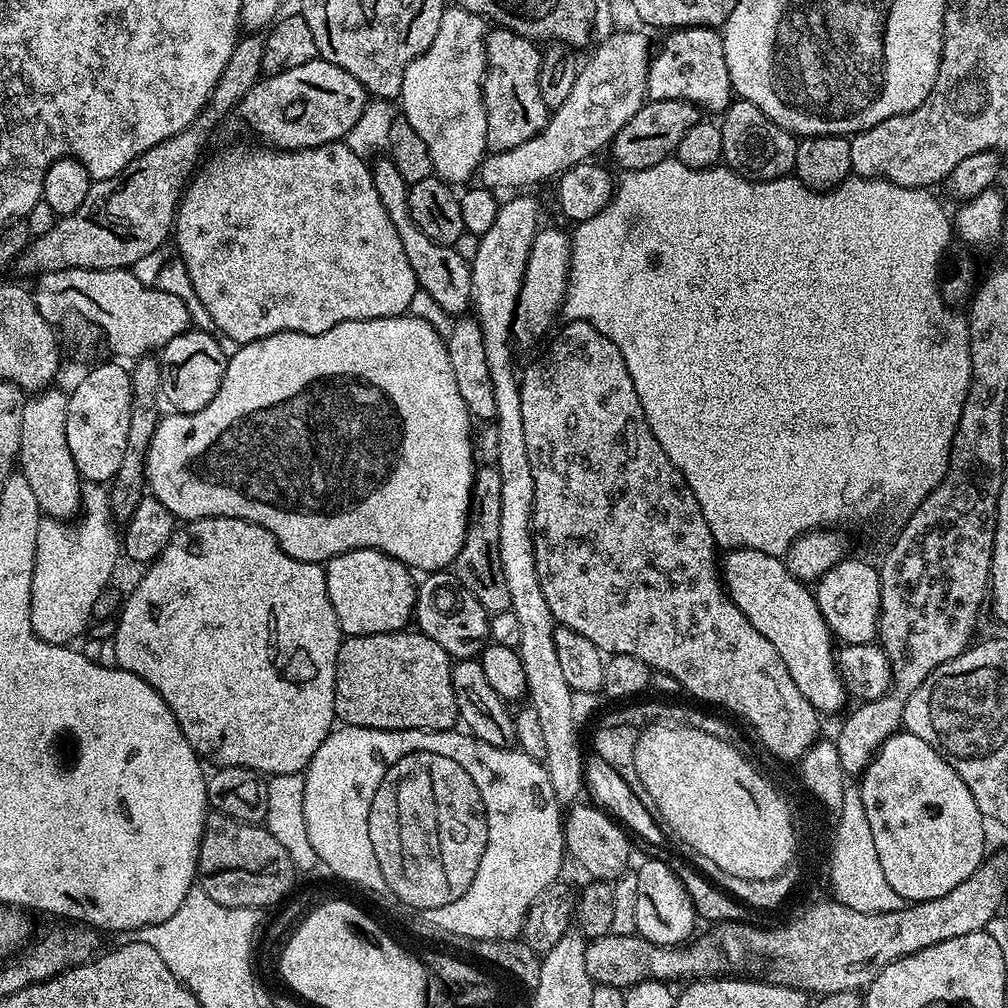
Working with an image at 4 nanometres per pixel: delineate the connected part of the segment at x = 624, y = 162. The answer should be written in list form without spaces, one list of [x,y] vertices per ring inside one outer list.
[[[649,99],[618,130],[615,140],[610,145],[610,152],[616,155],[616,160],[621,164],[621,169],[637,172],[646,170],[650,166],[658,166],[658,162],[669,159],[675,153],[678,142],[686,138],[690,126],[700,123],[702,109],[697,104],[691,104],[685,100],[653,100]]]

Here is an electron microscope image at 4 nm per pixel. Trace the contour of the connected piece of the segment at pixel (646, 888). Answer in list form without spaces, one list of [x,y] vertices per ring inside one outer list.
[[[648,860],[635,871],[638,874],[638,903],[634,914],[638,935],[655,944],[683,945],[698,925],[698,917],[690,902],[690,894],[686,894],[686,886],[682,886],[678,878],[676,868],[664,860]]]

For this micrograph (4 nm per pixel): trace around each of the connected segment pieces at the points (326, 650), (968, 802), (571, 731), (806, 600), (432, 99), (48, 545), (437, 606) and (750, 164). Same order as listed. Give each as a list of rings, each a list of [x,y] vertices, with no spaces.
[[[207,516],[201,520],[187,521],[172,533],[170,542],[162,554],[143,569],[144,577],[136,584],[132,593],[127,593],[116,620],[116,635],[110,648],[116,651],[115,663],[130,674],[138,674],[170,706],[186,742],[209,765],[229,768],[242,766],[271,778],[278,774],[303,773],[314,758],[318,746],[333,731],[337,723],[334,710],[336,693],[336,655],[340,649],[342,633],[334,606],[330,606],[330,594],[326,594],[326,574],[319,564],[302,562],[290,558],[279,546],[276,539],[265,528],[229,516]]]
[[[906,730],[896,732],[877,749],[875,756],[872,757],[867,768],[859,777],[858,783],[861,788],[862,803],[865,806],[867,821],[870,822],[871,833],[874,836],[875,849],[882,864],[882,871],[886,880],[890,882],[890,886],[898,892],[904,902],[933,900],[934,898],[942,898],[942,894],[950,894],[950,890],[954,890],[954,886],[966,882],[966,878],[970,878],[970,874],[974,874],[976,867],[984,861],[986,855],[986,849],[984,849],[985,817],[979,812],[978,805],[974,802],[974,797],[970,794],[966,784],[962,782],[962,778],[958,778],[958,774],[944,761],[944,757],[939,752],[934,751],[926,742],[922,742],[922,738],[918,738]]]
[[[502,504],[502,527],[498,533],[498,546],[500,547],[500,561],[504,567],[506,578],[506,590],[510,590],[512,607],[510,611],[518,618],[520,626],[520,642],[518,651],[524,669],[526,670],[526,682],[528,683],[528,696],[530,706],[538,710],[538,719],[542,721],[542,731],[546,742],[546,759],[542,762],[550,774],[550,786],[554,786],[554,794],[561,805],[571,806],[581,799],[580,791],[584,792],[585,785],[585,759],[586,752],[580,749],[580,732],[576,729],[576,704],[573,699],[572,687],[566,682],[558,662],[558,650],[554,650],[554,634],[558,627],[556,619],[552,617],[549,603],[542,594],[542,582],[538,578],[536,569],[536,541],[524,540],[524,516],[520,514],[522,508],[514,504]]]
[[[746,548],[723,553],[722,583],[734,606],[746,614],[750,626],[778,650],[778,658],[786,662],[786,670],[790,670],[790,678],[802,690],[802,698],[821,714],[838,711],[850,695],[836,667],[833,634],[826,626],[826,618],[822,618],[822,610],[818,610],[809,585],[797,580],[781,557]]]
[[[455,6],[445,7],[444,13],[442,14],[442,26],[438,28],[438,34],[434,36],[434,42],[430,44],[430,46],[426,49],[425,52],[422,53],[418,58],[414,58],[414,62],[410,62],[410,66],[406,66],[406,74],[402,78],[402,90],[400,91],[398,97],[398,104],[401,108],[404,107],[404,112],[402,112],[403,119],[408,120],[410,122],[410,126],[414,126],[414,130],[418,130],[418,135],[422,138],[422,142],[426,142],[426,150],[430,150],[430,158],[432,159],[432,171],[435,175],[439,176],[441,180],[445,180],[446,183],[451,184],[453,186],[464,186],[469,183],[468,180],[477,175],[478,169],[480,167],[480,163],[484,161],[486,153],[489,151],[488,147],[488,119],[486,118],[486,110],[484,109],[484,73],[488,70],[488,46],[486,43],[486,37],[490,31],[489,25],[486,23],[484,17],[475,16],[470,10],[466,10],[465,8],[458,8]]]
[[[85,483],[82,511],[75,522],[44,518],[38,526],[30,622],[36,636],[51,644],[71,645],[83,632],[85,635],[92,620],[94,598],[109,587],[111,580],[108,579],[116,568],[116,559],[121,559],[122,540],[118,528],[112,525],[114,515],[108,493],[109,489],[103,483]]]
[[[451,571],[429,572],[417,583],[415,627],[426,634],[426,638],[434,638],[434,642],[456,660],[471,660],[484,651],[489,639],[489,619],[490,614],[482,602],[478,602],[470,590],[459,587]]]
[[[733,99],[719,121],[722,130],[722,160],[747,180],[777,180],[789,175],[796,167],[797,137],[778,122],[766,118],[754,102]]]

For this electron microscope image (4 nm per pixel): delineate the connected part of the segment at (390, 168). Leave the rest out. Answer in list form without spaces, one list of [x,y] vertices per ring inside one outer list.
[[[381,158],[377,164],[371,165],[371,169],[374,190],[378,190],[378,198],[382,201],[386,214],[390,214],[390,222],[394,222],[394,230],[398,230],[398,238],[402,238],[402,250],[406,250],[406,258],[410,261],[410,270],[414,270],[419,291],[430,294],[430,298],[434,298],[434,302],[438,302],[442,310],[446,310],[453,318],[467,313],[464,311],[467,308],[469,311],[473,303],[471,263],[464,260],[462,254],[458,254],[453,245],[434,242],[434,238],[426,238],[426,234],[418,230],[410,214],[408,201],[410,186],[404,181],[402,174],[398,174],[392,160]]]

